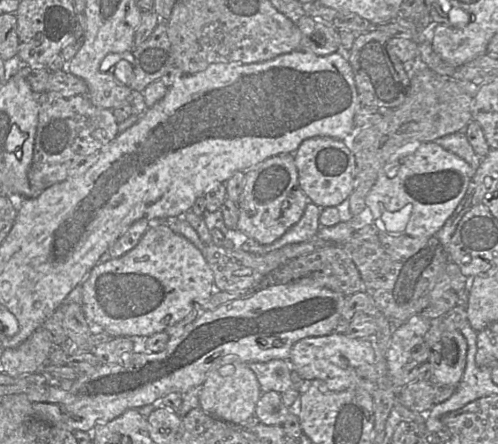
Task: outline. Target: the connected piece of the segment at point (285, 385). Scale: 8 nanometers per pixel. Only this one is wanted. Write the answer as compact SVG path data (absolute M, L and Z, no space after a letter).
M273 359L250 363L249 366L257 377L262 393L275 391L282 394L298 388L291 379L292 369L287 360Z

